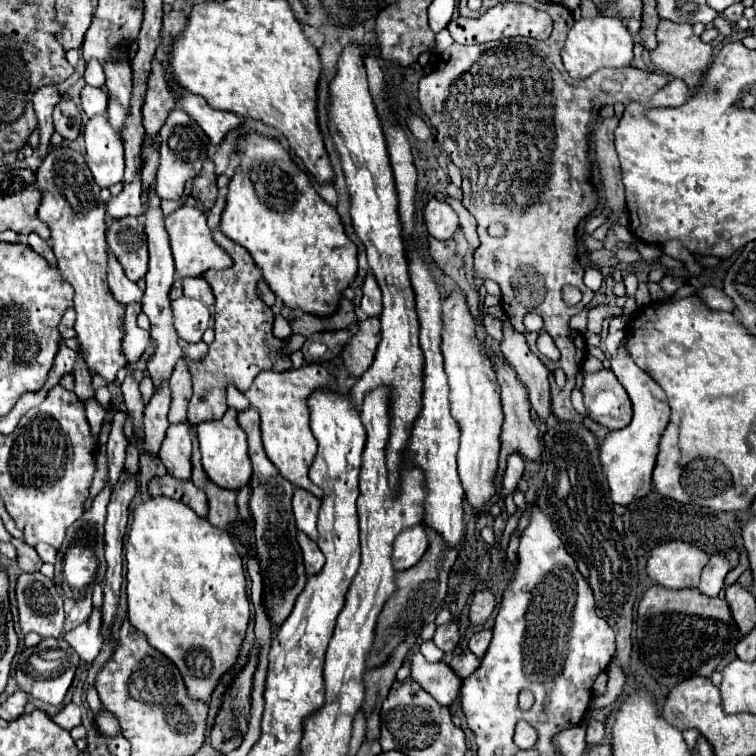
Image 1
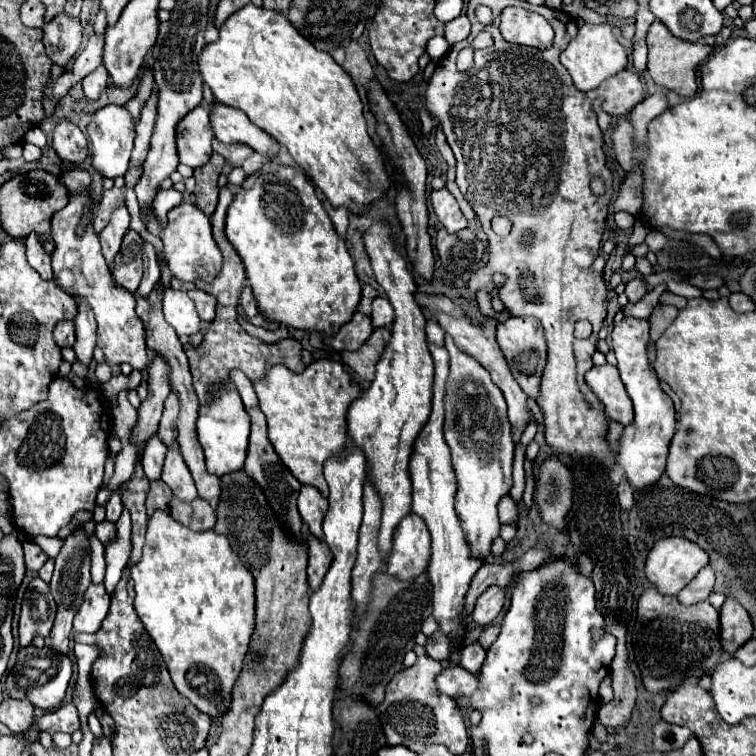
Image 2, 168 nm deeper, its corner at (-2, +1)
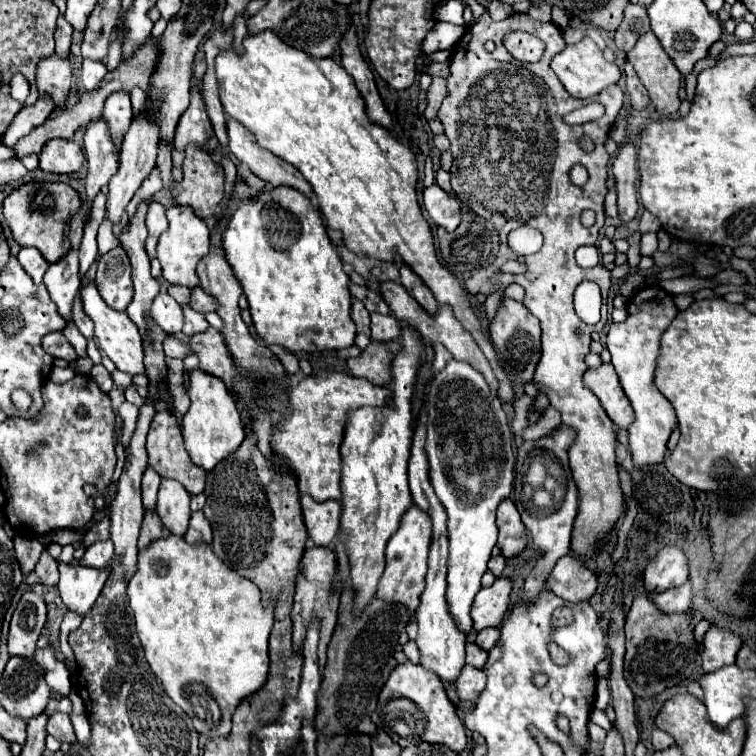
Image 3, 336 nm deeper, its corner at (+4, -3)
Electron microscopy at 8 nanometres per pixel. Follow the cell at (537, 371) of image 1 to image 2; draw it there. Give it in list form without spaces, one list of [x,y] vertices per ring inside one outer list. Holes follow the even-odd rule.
[[[509,317],[503,323],[497,323],[497,343],[511,367],[513,377],[517,383],[523,387],[523,391],[537,399],[539,397],[539,387],[541,387],[541,375],[547,363],[547,347],[545,347],[545,337],[543,329],[537,319],[533,317]]]

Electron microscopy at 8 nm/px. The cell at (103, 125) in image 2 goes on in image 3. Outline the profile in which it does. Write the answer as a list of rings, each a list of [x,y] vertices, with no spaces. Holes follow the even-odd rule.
[[[113,93],[109,101],[105,101],[103,117],[111,129],[111,139],[117,147],[121,147],[123,135],[127,133],[131,121],[133,121],[133,109],[129,101],[129,93]]]

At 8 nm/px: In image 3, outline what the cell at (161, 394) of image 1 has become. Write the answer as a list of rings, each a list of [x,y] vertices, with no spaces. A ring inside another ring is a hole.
[[[149,467],[143,475],[143,507],[145,509],[155,509],[159,483],[161,483],[161,477],[157,477],[157,473]]]

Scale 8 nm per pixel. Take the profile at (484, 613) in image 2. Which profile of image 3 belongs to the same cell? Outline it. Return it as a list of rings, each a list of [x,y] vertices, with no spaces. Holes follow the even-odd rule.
[[[499,577],[491,587],[483,587],[477,593],[471,609],[475,631],[501,625],[509,607],[511,589],[513,589],[513,581],[507,577]]]

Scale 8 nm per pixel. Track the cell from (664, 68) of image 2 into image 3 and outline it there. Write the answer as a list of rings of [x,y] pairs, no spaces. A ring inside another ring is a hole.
[[[651,31],[645,33],[645,35],[641,35],[637,39],[635,47],[627,53],[627,61],[633,65],[633,69],[637,71],[639,79],[641,79],[641,83],[649,91],[649,99],[651,99],[653,107],[657,109],[659,117],[677,117],[677,109],[681,105],[681,101],[679,101],[681,73],[677,71],[677,67],[669,59],[669,55],[663,53],[663,47],[659,45],[659,39]]]

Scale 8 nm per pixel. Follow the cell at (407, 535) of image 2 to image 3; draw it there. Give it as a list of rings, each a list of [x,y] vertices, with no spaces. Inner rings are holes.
[[[411,505],[401,523],[397,533],[389,539],[387,543],[387,561],[385,561],[385,573],[379,581],[379,589],[377,589],[377,597],[381,597],[383,601],[393,601],[393,603],[401,603],[405,605],[405,609],[409,609],[409,615],[415,613],[417,605],[419,605],[419,597],[425,589],[425,575],[427,575],[427,553],[429,553],[429,541],[431,541],[431,521],[429,515],[421,509],[417,509],[417,505]]]

